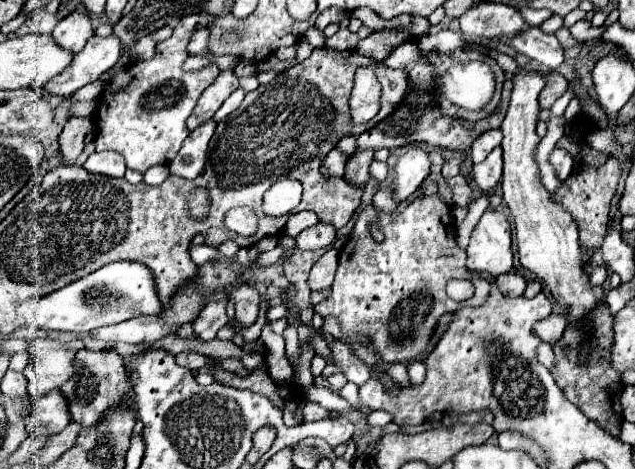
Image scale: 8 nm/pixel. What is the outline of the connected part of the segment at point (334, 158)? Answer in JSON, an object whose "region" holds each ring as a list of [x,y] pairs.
{"region":[[[334,148],[324,158],[320,170],[322,170],[322,176],[326,176],[326,178],[330,178],[330,176],[338,176],[340,178],[340,176],[344,176],[344,166],[346,166],[346,156],[340,150]]]}

